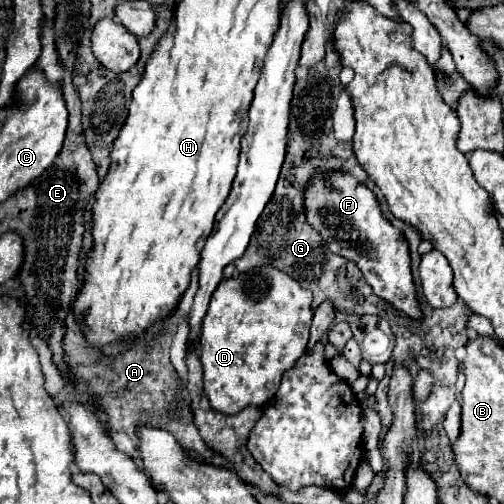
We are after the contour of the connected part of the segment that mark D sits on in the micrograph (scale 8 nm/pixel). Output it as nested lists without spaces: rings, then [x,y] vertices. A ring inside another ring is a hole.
[[[272,266],[236,272],[234,278],[224,278],[220,286],[216,286],[200,332],[204,392],[214,410],[220,410],[222,414],[238,414],[244,406],[264,406],[274,398],[284,372],[292,370],[298,358],[302,358],[306,352],[312,324],[310,304],[312,292],[304,290],[294,278]]]

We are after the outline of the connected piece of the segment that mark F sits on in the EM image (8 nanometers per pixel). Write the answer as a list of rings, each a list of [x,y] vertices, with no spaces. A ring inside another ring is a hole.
[[[336,172],[332,182],[324,182],[316,176],[312,186],[308,186],[308,202],[304,202],[304,206],[308,222],[320,230],[330,252],[354,260],[378,298],[390,302],[410,318],[420,318],[420,304],[416,300],[416,288],[410,272],[408,244],[402,232],[382,216],[378,200],[370,188],[342,172]]]

